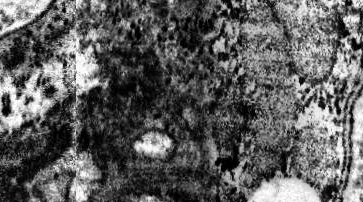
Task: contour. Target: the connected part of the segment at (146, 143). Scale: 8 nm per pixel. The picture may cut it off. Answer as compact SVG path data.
M148 130L142 136L138 136L130 150L136 156L146 156L146 158L160 158L166 160L170 158L170 154L174 152L176 142L172 136L168 136L166 132L158 132L158 130Z

